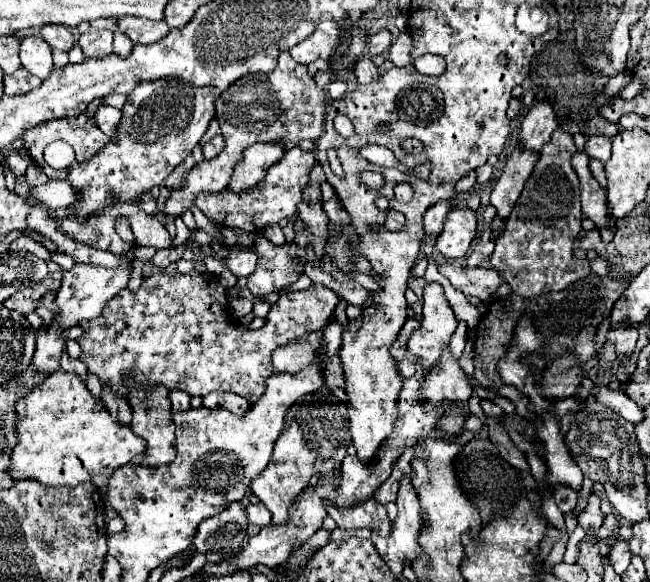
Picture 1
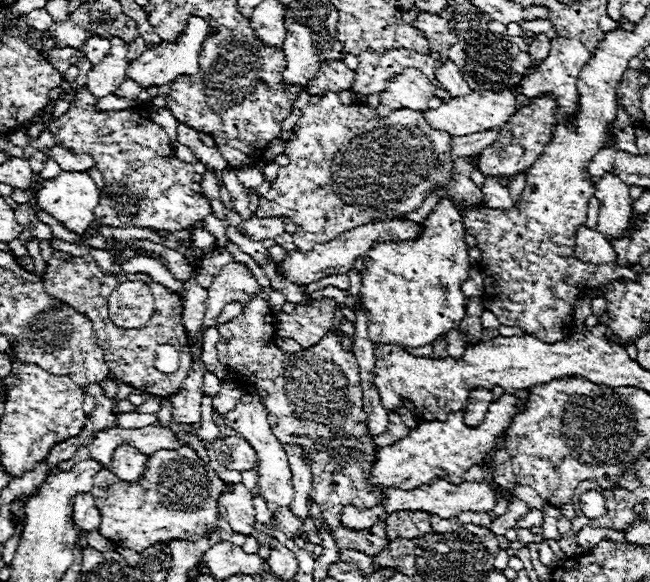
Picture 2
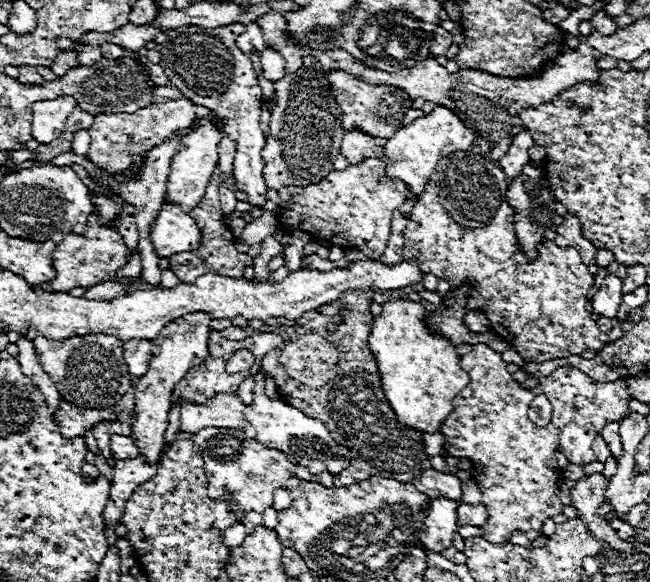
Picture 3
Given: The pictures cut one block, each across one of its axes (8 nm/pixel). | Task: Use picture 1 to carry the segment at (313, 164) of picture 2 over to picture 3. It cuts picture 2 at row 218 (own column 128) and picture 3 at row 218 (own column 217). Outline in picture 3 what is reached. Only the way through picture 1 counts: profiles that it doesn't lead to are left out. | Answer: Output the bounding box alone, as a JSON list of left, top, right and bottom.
[278,158,406,258]

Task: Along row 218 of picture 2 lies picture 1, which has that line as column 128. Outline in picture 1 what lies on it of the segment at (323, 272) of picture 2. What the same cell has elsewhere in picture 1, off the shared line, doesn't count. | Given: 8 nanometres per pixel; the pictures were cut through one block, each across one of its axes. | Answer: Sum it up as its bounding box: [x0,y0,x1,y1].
[128,386,176,466]

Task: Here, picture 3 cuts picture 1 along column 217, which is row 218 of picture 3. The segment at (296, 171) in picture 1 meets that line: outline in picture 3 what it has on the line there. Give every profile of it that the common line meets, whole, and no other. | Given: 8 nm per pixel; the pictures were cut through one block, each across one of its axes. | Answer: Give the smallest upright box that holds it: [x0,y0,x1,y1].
[170,188,252,282]

